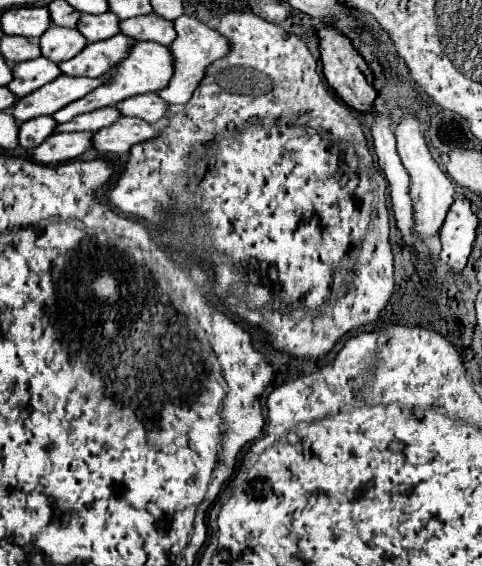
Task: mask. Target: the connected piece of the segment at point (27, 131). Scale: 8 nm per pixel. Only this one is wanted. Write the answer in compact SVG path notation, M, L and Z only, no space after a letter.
M40 116L40 118L32 118L28 122L22 122L20 134L18 134L20 146L26 150L36 148L40 142L44 142L54 132L54 128L56 128L56 120L50 116Z

